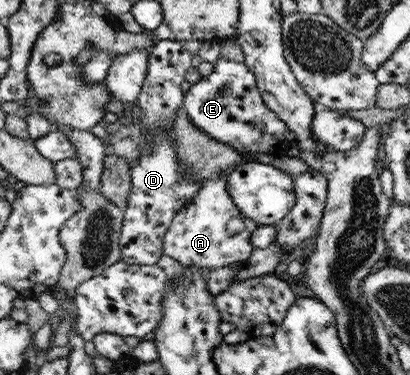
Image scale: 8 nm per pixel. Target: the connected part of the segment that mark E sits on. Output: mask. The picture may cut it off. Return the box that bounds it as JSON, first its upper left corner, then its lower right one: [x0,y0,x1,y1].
[183,60,297,154]

